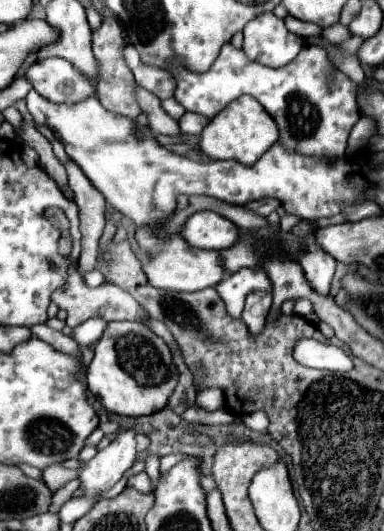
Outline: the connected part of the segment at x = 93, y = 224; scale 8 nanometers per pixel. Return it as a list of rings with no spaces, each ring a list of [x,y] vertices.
[[[74,160],[66,162],[70,188],[74,190],[76,206],[80,210],[80,232],[82,232],[82,256],[78,262],[80,272],[88,272],[96,266],[96,250],[98,250],[98,238],[104,230],[104,208],[106,200],[92,186],[92,182],[82,174],[80,166]]]

